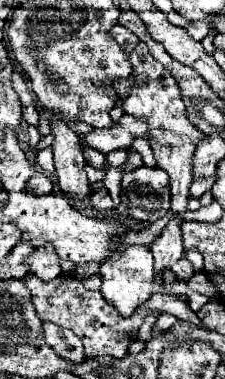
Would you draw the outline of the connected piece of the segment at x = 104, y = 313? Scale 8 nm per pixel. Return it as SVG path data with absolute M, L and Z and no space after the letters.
M26 275L24 279L24 285L30 289L32 293L32 303L40 315L42 321L52 321L60 327L68 327L72 329L84 349L86 349L86 357L98 357L98 355L110 355L110 357L116 357L116 359L122 359L128 355L128 345L132 341L138 339L138 329L140 325L144 323L144 319L152 313L170 313L170 315L176 315L180 319L186 319L186 321L196 321L196 315L194 311L182 301L182 299L176 299L172 295L166 295L166 293L154 293L146 303L142 303L142 307L138 307L134 311L134 315L130 317L122 317L118 311L114 311L114 305L110 305L100 291L88 291L84 287L84 281L82 279L76 279L76 277L70 277L70 275L62 275L58 281L52 279L48 283L44 283L42 279L38 279L36 275Z

